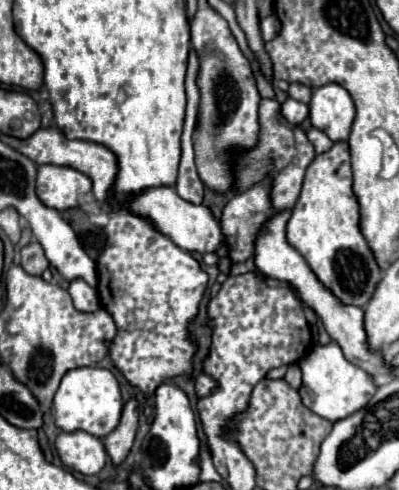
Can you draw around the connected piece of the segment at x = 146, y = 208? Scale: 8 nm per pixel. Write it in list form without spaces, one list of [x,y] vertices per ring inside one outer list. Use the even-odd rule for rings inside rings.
[[[175,187],[149,188],[143,194],[139,194],[137,198],[129,200],[127,208],[133,214],[139,214],[139,216],[151,220],[163,234],[167,234],[183,250],[203,254],[203,252],[217,252],[225,244],[225,236],[221,234],[221,224],[219,224],[219,220],[215,220],[213,212],[203,204],[195,206],[195,204],[179,198]]]

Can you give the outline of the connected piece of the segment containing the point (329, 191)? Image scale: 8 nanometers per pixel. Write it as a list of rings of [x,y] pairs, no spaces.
[[[335,142],[329,152],[319,154],[307,168],[301,196],[287,222],[287,240],[305,258],[317,280],[349,306],[365,306],[383,278],[383,270],[377,266],[359,222],[361,214],[353,194],[349,144]]]

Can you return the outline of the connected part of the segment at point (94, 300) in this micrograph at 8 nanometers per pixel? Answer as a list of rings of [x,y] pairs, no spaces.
[[[73,280],[71,286],[69,286],[69,294],[73,298],[75,308],[81,310],[81,312],[95,312],[101,306],[97,290],[93,290],[83,280]]]

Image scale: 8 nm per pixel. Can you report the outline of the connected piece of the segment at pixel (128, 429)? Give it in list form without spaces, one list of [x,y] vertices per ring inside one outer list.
[[[129,400],[123,408],[123,414],[121,414],[121,422],[119,426],[103,438],[103,444],[105,444],[105,450],[111,458],[111,462],[117,466],[121,464],[131,446],[133,446],[133,440],[135,440],[135,430],[137,430],[137,422],[139,422],[139,404],[137,400]]]

